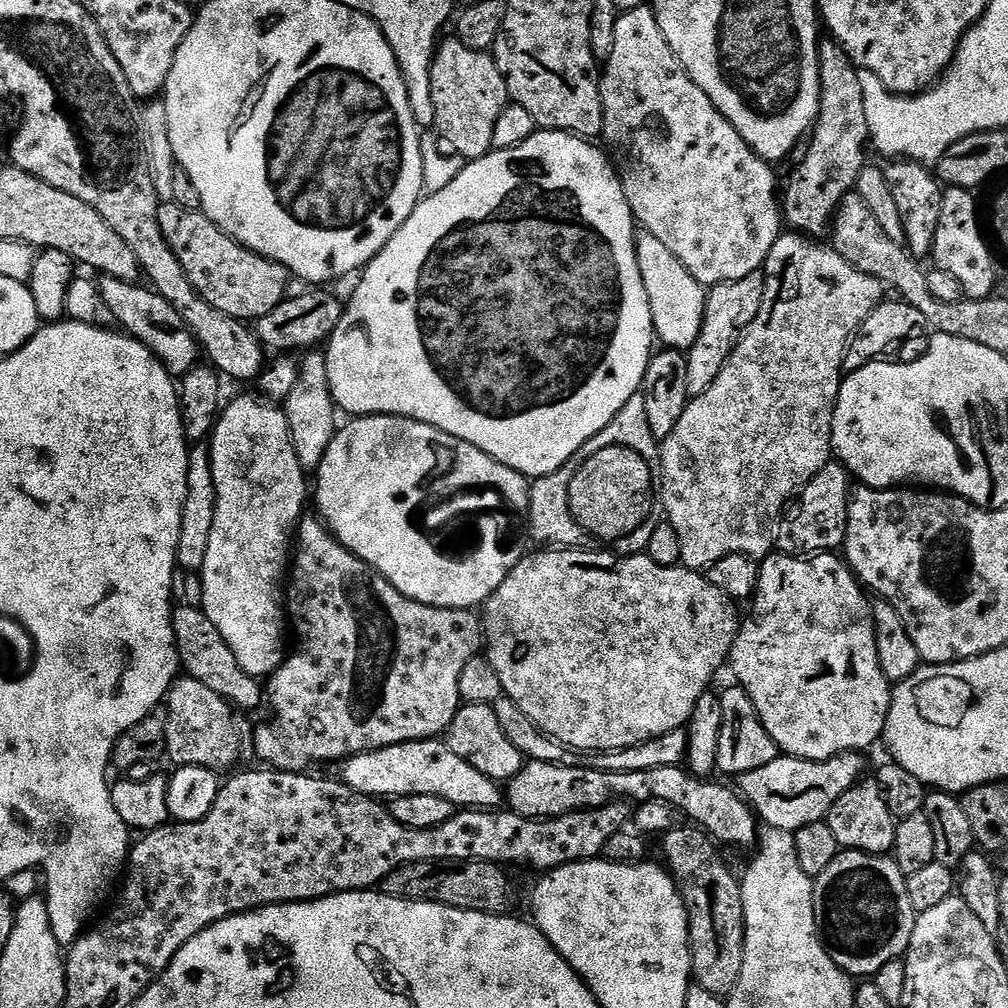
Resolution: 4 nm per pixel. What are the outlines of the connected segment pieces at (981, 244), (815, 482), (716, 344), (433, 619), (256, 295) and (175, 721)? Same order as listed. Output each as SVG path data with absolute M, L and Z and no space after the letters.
M948 188L942 202L942 218L938 218L938 234L934 238L931 259L935 267L954 274L962 282L965 297L970 300L987 300L996 288L996 260L984 241L980 229L980 216L976 213L976 200L966 188Z
M830 462L822 466L822 470L818 470L818 474L814 474L814 478L799 493L800 505L796 508L796 517L788 529L785 527L779 533L779 551L789 556L808 558L813 554L828 554L839 549L846 538L848 502L853 491L853 477L843 464Z
M757 274L735 280L733 284L717 284L708 292L708 305L704 311L704 330L687 353L689 397L701 396L706 390L710 390L710 386L714 386L714 378L722 374L724 363L731 358L738 341L761 315L765 307L762 277L763 275Z
M305 515L298 525L298 535L294 540L294 559L290 564L290 587L286 592L286 600L290 605L290 620L291 623L292 620L296 623L296 649L293 652L291 649L285 655L279 668L266 680L266 704L272 707L273 724L264 724L254 732L256 760L282 772L304 772L311 769L308 768L311 764L332 764L335 760L343 762L352 756L373 752L386 746L443 737L450 722L454 722L454 714L458 714L462 707L460 679L466 670L466 662L470 662L470 658L478 655L486 640L481 617L475 611L467 608L435 608L426 606L414 598L408 598L381 572L376 571L362 558L358 558L345 544L340 543L323 520L311 515Z
M175 202L161 203L160 229L167 238L168 245L174 250L178 262L182 262L182 270L186 270L186 278L190 278L194 290L198 290L198 294L202 294L202 298L206 298L210 306L222 310L222 314L230 314L230 318L238 318L242 322L255 322L270 314L270 310L274 310L274 306L281 304L287 297L289 269L251 252L249 248L227 236L203 210L183 208Z
M185 675L177 679L168 689L166 707L168 721L164 750L167 759L173 760L173 765L185 768L197 764L217 774L224 774L235 769L236 763L241 763L241 733L236 732L236 720L232 717L233 705L218 694L214 694L210 686L202 686L202 682L198 682L190 675Z

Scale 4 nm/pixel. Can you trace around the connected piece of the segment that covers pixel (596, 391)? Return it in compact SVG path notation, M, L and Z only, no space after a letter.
M537 130L533 136L526 138L526 142L522 142L518 146L493 150L482 158L465 163L464 169L454 178L454 182L450 182L450 186L446 186L446 190L438 190L421 199L414 214L396 231L394 238L390 238L387 246L373 258L368 267L363 269L362 275L359 277L359 279L361 278L360 285L357 286L352 301L347 301L344 316L340 320L340 325L332 332L332 339L327 341L328 367L326 375L328 387L332 389L332 399L336 401L336 407L341 413L353 412L351 415L356 418L362 416L409 416L415 420L421 420L446 434L454 434L454 438L462 438L462 442L470 442L474 446L478 446L478 450L490 454L490 458L518 470L529 478L549 476L557 472L572 459L574 453L585 447L583 444L587 440L595 441L600 433L621 415L619 412L631 402L632 395L644 388L644 375L648 372L648 364L654 355L652 340L654 344L656 326L652 321L650 298L646 292L642 270L638 266L638 254L636 253L638 221L632 211L632 204L626 198L624 187L613 161L607 155L604 157L592 144L595 143L570 132Z

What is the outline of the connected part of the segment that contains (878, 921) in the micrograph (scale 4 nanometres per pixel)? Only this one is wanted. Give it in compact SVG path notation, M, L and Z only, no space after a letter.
M841 851L839 856L834 858L834 862L830 862L830 866L826 866L826 870L822 870L820 876L815 877L812 893L816 895L816 907L818 909L818 920L820 925L820 934L824 942L825 948L828 949L830 958L834 958L836 965L847 975L853 978L872 978L875 977L878 970L882 970L882 966L886 966L886 962L894 962L901 959L907 953L910 946L910 938L914 934L914 926L916 925L916 917L918 913L911 905L910 895L907 889L908 877L896 864L895 859L891 855L872 856L869 852L850 852Z

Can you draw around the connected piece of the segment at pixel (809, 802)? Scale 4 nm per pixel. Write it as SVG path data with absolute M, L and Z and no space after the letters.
M844 752L833 760L800 760L780 754L770 766L739 776L738 791L767 827L795 834L802 826L821 823L834 802L858 783L865 775L864 758L859 752Z

